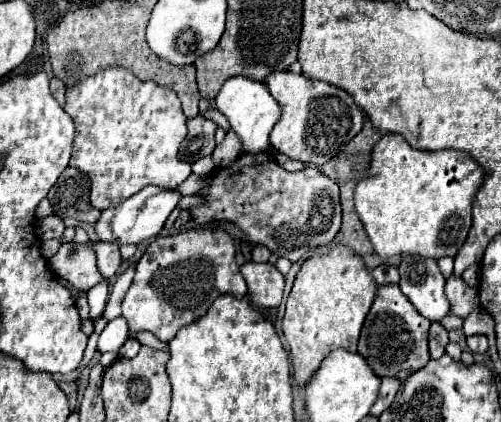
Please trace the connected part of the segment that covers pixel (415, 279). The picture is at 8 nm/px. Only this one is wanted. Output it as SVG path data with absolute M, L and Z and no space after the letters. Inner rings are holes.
M407 255L399 265L401 291L413 307L429 321L439 321L449 313L445 295L446 279L435 259L421 255Z

